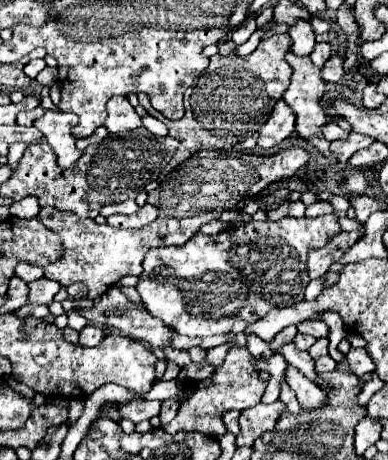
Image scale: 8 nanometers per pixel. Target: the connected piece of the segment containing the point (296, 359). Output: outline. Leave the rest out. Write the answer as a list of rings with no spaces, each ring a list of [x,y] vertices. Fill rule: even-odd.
[[[288,343],[288,345],[280,347],[278,352],[282,353],[282,357],[284,357],[290,365],[298,367],[306,377],[310,377],[310,381],[316,381],[316,371],[314,371],[314,365],[312,365],[314,359],[308,355],[308,351],[298,351],[292,343]]]

